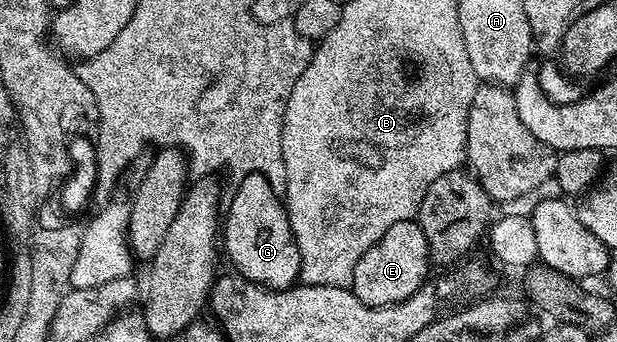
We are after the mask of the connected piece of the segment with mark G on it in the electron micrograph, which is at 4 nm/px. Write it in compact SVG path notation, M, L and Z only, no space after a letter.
M249 174L239 183L222 224L223 251L224 248L228 251L228 260L236 267L233 269L252 284L267 290L293 287L298 280L300 260L292 242L285 205L263 176Z

